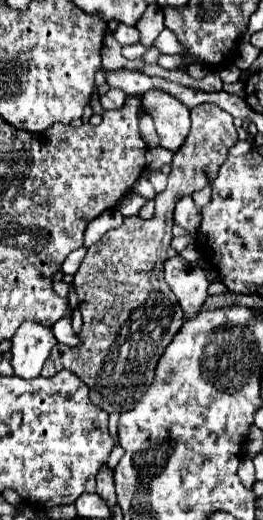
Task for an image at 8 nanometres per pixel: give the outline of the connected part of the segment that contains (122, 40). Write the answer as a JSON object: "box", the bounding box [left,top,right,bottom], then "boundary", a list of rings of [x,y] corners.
{"box":[114,25,140,45],"boundary":[[[118,25],[116,31],[114,31],[114,37],[118,39],[120,45],[132,45],[132,43],[138,43],[140,39],[140,33],[136,27],[130,27],[130,25]]]}

